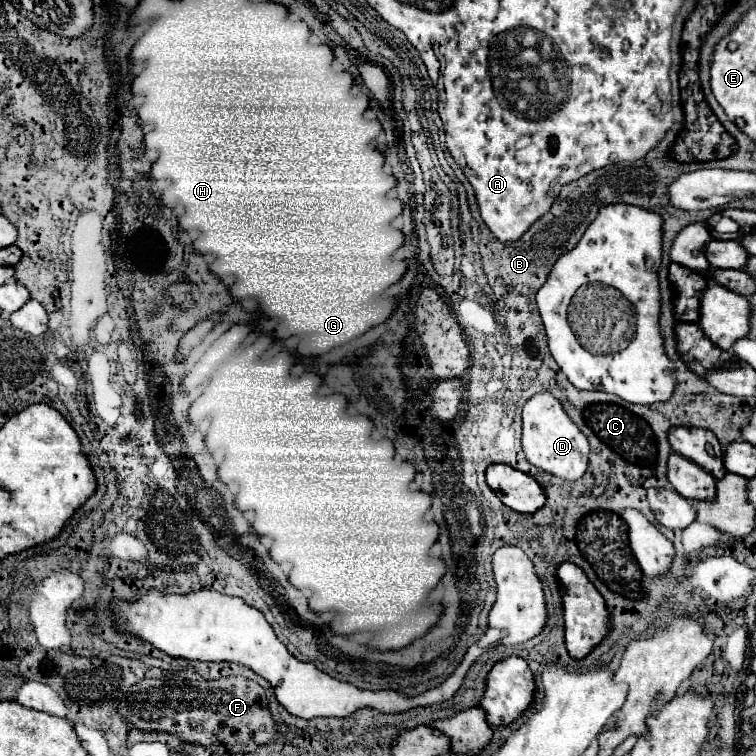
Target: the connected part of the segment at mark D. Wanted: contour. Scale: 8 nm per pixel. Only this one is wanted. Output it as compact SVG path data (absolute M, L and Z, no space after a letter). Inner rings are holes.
M549 392L535 394L523 406L523 452L537 468L571 482L579 480L589 464L587 436L583 436L583 432L563 410L561 402Z

